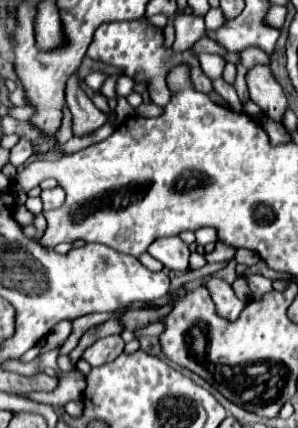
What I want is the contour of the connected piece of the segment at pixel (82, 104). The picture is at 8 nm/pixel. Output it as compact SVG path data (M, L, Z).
M73 74L67 80L65 96L67 96L67 108L73 114L73 134L75 136L89 134L89 132L97 130L103 124L117 124L115 116L105 114L99 108L95 108L91 98L81 88L81 78L77 74Z

